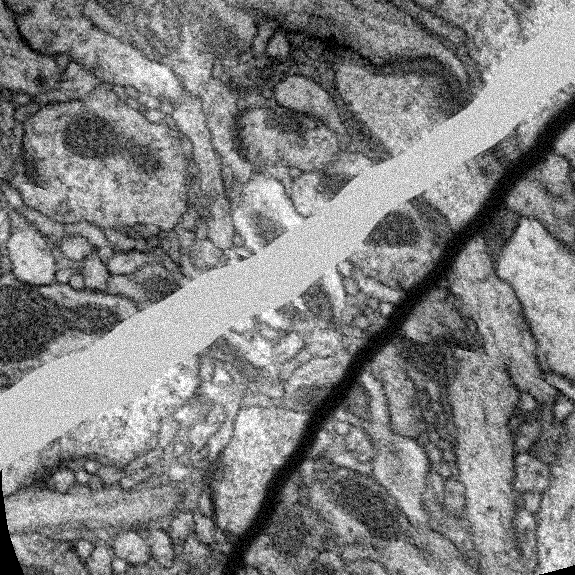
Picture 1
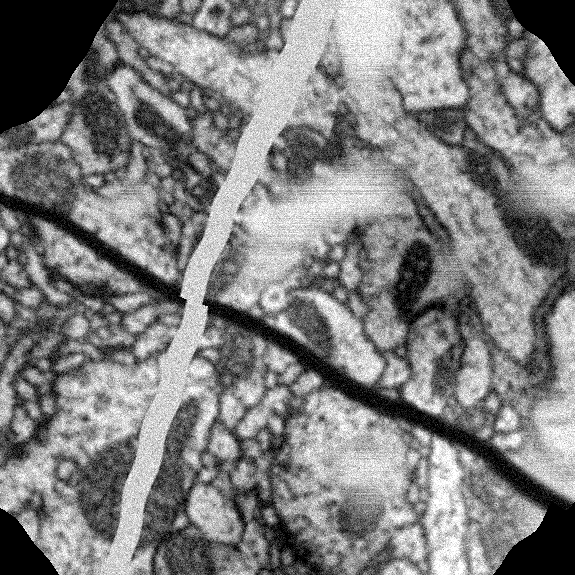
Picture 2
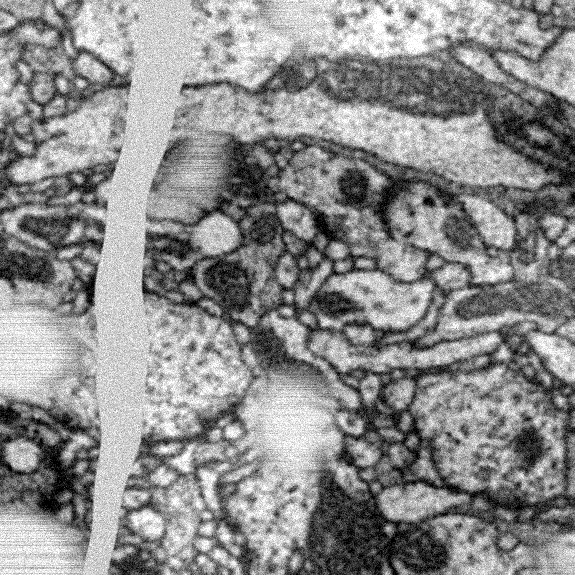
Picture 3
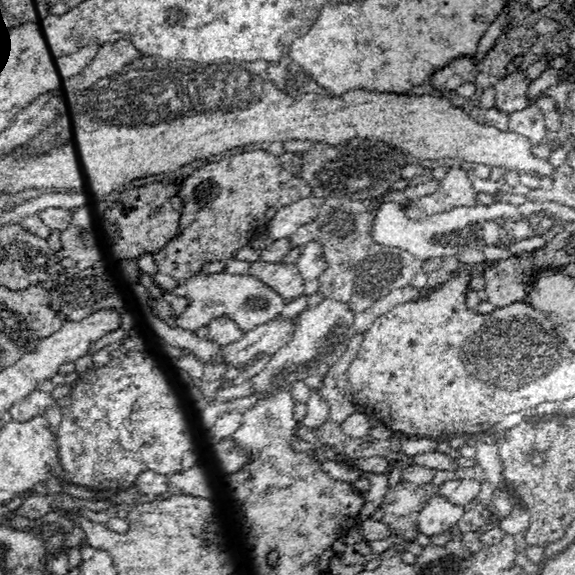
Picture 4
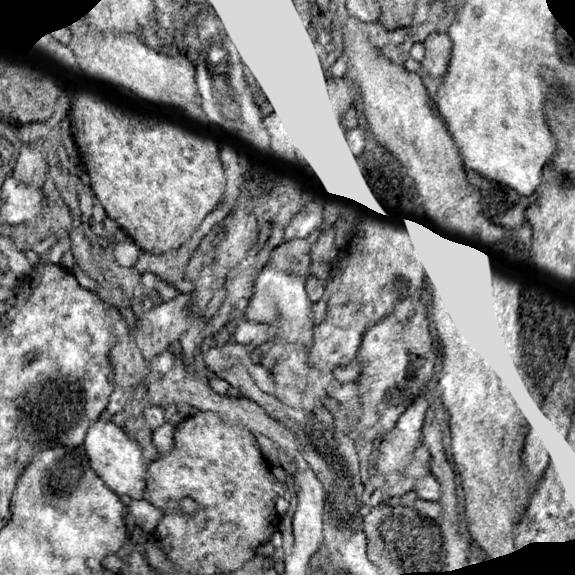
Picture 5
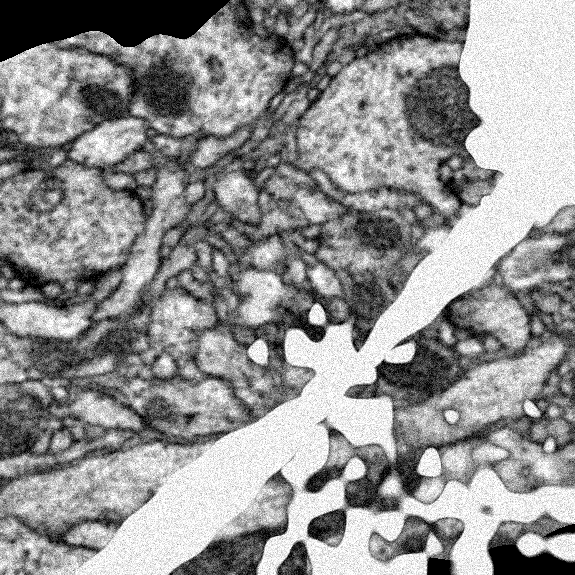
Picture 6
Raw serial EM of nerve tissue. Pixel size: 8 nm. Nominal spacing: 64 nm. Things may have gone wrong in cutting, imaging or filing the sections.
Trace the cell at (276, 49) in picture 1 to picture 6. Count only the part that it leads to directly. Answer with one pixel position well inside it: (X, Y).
(60, 440)

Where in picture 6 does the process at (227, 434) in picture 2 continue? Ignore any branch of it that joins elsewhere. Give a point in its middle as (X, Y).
(211, 150)

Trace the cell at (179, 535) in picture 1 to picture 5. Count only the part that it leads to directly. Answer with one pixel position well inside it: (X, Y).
(61, 219)

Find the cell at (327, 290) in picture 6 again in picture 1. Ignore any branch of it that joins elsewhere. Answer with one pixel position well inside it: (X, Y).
(321, 343)

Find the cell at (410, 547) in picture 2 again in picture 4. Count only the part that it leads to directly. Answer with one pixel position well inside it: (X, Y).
(37, 403)

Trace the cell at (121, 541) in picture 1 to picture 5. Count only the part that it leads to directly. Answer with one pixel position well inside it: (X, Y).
(19, 204)

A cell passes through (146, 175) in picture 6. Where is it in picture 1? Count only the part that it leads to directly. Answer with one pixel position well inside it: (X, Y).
(73, 247)

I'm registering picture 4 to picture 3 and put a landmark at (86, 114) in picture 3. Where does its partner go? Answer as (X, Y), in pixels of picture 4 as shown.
(459, 122)

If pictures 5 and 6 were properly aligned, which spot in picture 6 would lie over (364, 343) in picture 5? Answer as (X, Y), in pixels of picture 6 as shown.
(211, 380)

